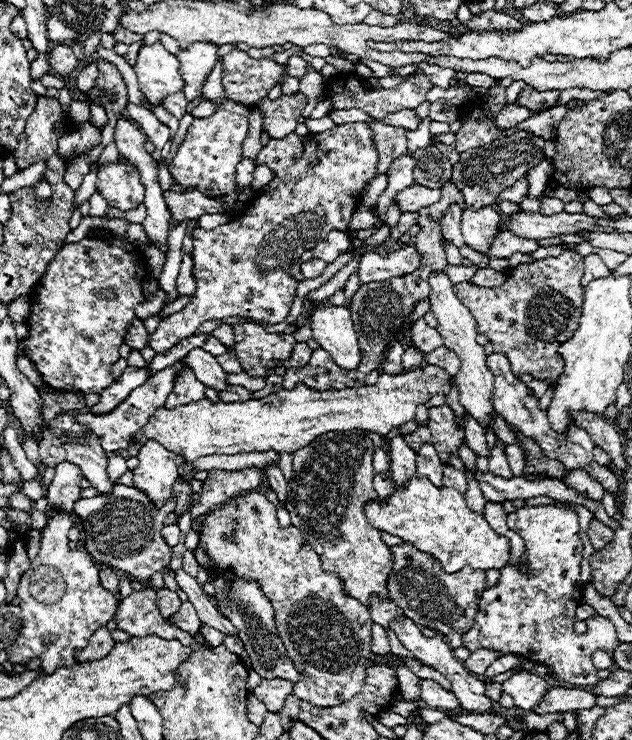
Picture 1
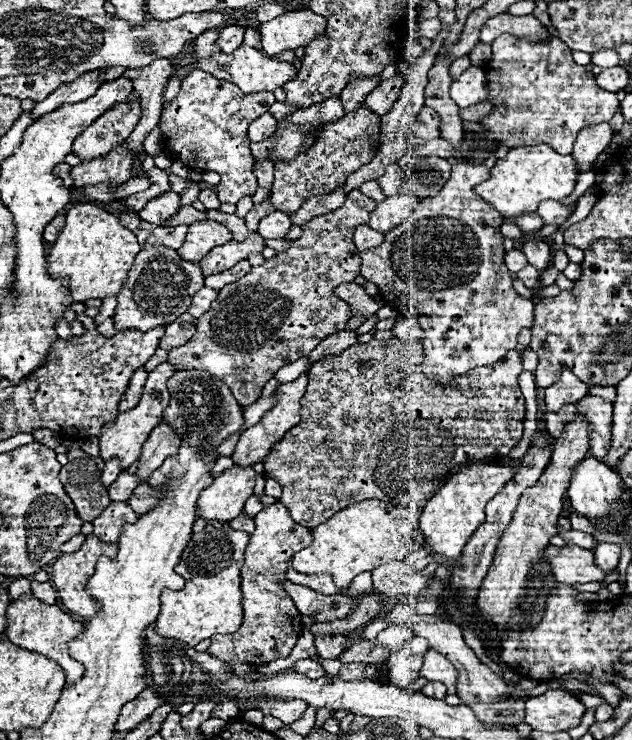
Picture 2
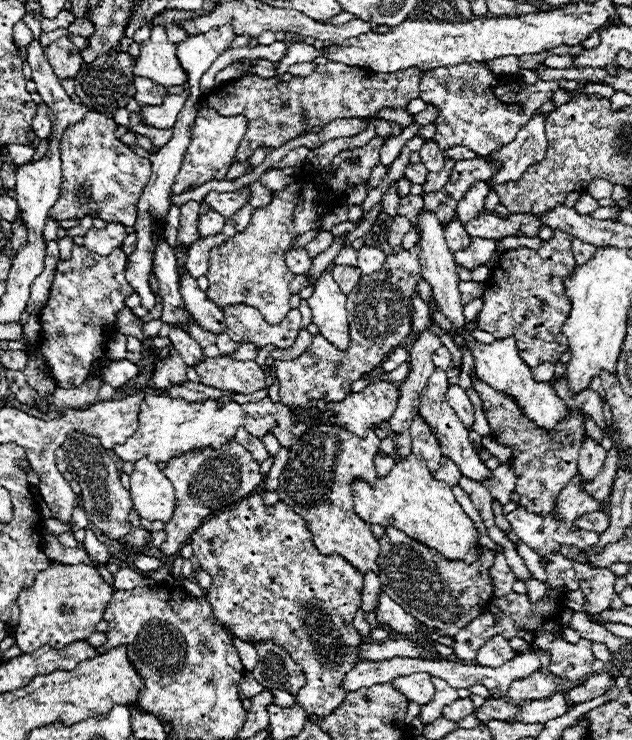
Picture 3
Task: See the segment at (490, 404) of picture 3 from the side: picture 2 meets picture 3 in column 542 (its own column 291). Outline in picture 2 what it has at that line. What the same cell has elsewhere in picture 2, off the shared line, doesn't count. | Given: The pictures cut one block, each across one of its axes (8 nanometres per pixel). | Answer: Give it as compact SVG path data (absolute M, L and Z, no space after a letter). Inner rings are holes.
M398 338L390 340L372 340L368 344L354 344L348 350L344 350L340 356L324 358L316 362L308 370L308 388L302 398L300 408L300 422L286 432L286 436L270 450L270 454L264 458L264 474L268 478L276 478L282 486L280 502L288 508L292 518L306 528L316 528L318 524L326 522L328 516L344 510L350 504L362 502L366 498L376 498L382 502L390 502L394 506L410 506L410 504L424 504L426 498L430 498L444 480L454 474L454 470L462 468L464 464L472 464L478 460L486 460L492 456L508 456L508 452L520 442L522 438L522 422L524 422L524 398L518 386L518 377L523 371L522 356L516 350L510 350L500 362L492 366L480 366L476 370L470 370L468 374L462 374L460 378L452 380L450 384L430 384L430 378L426 378L422 371L424 360L424 344L422 342L402 342ZM420 420L422 428L414 428L414 422Z

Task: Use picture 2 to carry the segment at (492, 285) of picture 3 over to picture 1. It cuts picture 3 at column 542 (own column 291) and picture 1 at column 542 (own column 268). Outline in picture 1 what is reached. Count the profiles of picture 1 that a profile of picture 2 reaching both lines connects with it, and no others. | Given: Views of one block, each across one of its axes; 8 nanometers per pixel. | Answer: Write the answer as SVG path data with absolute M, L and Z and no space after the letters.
M566 244L562 254L556 258L544 258L530 264L520 264L512 270L508 270L506 280L498 288L486 288L460 282L456 284L456 296L468 310L472 312L476 320L476 332L484 334L492 344L494 350L504 350L510 356L512 372L516 376L520 374L532 374L536 380L554 380L552 386L556 386L558 376L562 374L564 360L558 354L558 346L572 338L576 330L576 322L580 318L580 302L584 300L584 292L580 286L580 278L584 274L584 258L576 252L576 244Z

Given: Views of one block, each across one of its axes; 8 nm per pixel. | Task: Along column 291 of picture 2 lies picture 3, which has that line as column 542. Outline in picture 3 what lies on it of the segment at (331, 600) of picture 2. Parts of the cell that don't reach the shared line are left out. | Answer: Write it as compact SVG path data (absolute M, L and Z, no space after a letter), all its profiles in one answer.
M530 578L530 580L526 580L526 588L528 588L528 596L532 598L532 602L540 600L540 598L546 594L546 588L544 588L544 584L542 584L540 580L536 580L536 578Z

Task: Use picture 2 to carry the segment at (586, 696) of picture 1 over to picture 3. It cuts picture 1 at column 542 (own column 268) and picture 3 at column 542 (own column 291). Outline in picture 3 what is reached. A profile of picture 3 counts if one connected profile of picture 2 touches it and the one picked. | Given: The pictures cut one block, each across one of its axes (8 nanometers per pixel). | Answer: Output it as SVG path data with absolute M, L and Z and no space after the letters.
M556 692L552 694L552 698L544 698L544 700L536 700L536 702L528 702L520 708L520 712L516 714L518 722L526 722L526 724L534 724L534 722L548 722L552 718L564 716L572 706L566 704L566 696L564 692Z

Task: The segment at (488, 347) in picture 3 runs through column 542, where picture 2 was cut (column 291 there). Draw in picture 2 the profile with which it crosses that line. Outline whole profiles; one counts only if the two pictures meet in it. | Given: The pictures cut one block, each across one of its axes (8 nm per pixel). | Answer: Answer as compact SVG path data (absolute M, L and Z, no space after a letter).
M302 374L300 378L296 378L296 380L290 382L290 384L280 384L280 386L278 386L276 404L262 416L262 420L260 420L256 426L248 428L248 430L240 436L236 448L234 448L232 456L230 456L236 466L254 466L256 462L262 462L262 460L268 456L268 450L270 450L276 442L280 442L280 438L284 438L286 430L290 430L292 426L296 426L296 424L300 422L300 398L302 398L304 392L306 392L306 382L308 382L308 378L306 378L306 374Z

